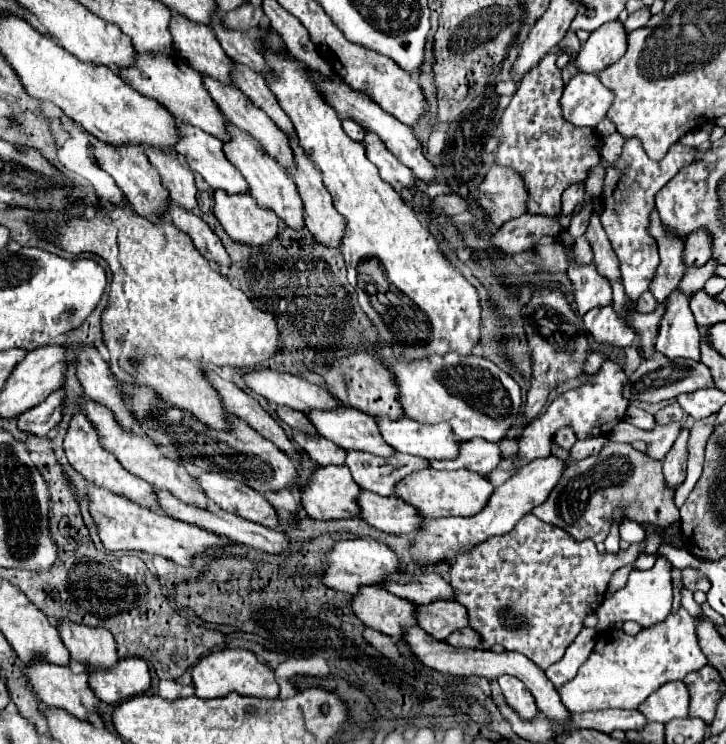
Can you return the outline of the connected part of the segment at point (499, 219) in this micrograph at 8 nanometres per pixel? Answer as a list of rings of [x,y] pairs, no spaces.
[[[498,165],[490,167],[484,181],[478,185],[476,195],[480,209],[496,227],[502,227],[514,217],[520,217],[524,213],[526,199],[528,193],[520,175]]]

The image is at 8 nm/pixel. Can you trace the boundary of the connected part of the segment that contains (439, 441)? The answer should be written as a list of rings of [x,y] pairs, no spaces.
[[[378,419],[378,429],[388,445],[400,453],[418,455],[424,459],[450,459],[458,455],[460,443],[446,423],[426,425],[412,419]]]

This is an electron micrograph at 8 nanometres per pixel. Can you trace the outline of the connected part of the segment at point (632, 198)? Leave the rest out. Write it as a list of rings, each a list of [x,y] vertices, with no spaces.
[[[628,139],[624,143],[624,153],[618,165],[606,167],[606,181],[604,181],[604,191],[602,191],[604,211],[600,219],[612,243],[612,249],[620,259],[620,271],[622,271],[626,295],[634,299],[634,303],[644,291],[648,291],[648,283],[652,281],[658,261],[660,261],[658,245],[654,237],[650,237],[648,233],[648,215],[654,209],[654,197],[682,167],[690,165],[692,161],[694,161],[694,149],[688,149],[680,143],[674,143],[670,147],[670,153],[664,159],[652,161],[644,153],[638,139],[636,141]]]

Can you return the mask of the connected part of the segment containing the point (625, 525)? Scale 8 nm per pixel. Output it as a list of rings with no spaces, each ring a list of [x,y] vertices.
[[[624,520],[619,526],[621,540],[629,544],[638,543],[645,538],[644,529],[636,522]]]

